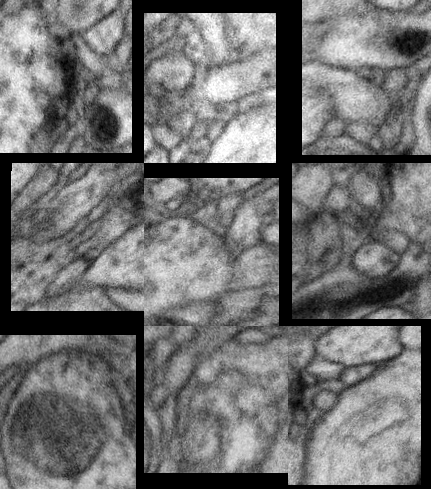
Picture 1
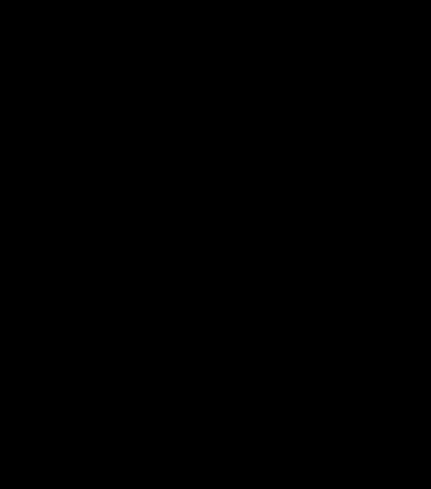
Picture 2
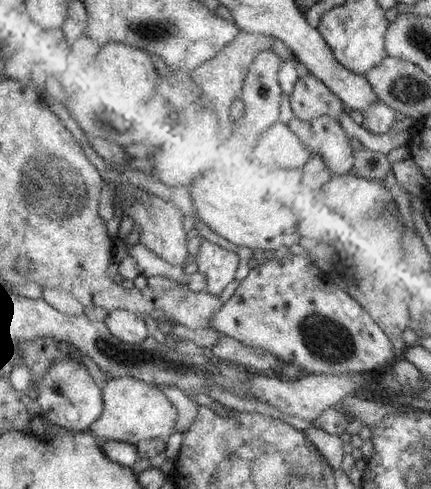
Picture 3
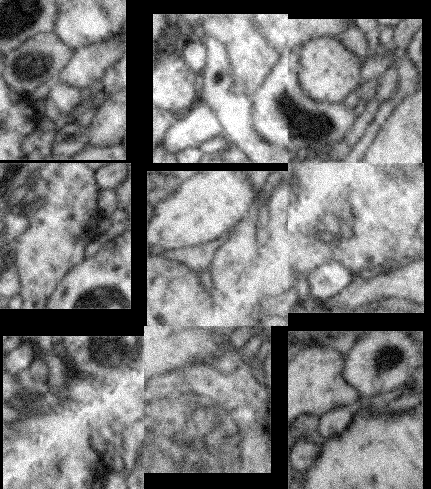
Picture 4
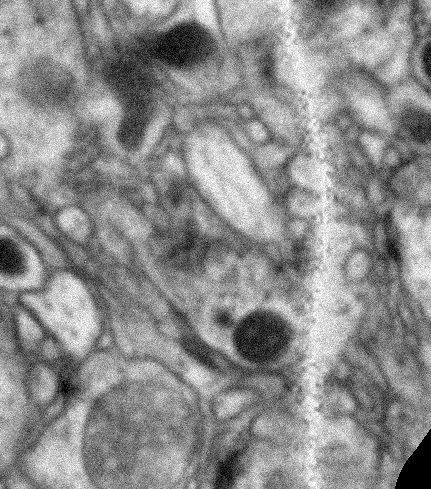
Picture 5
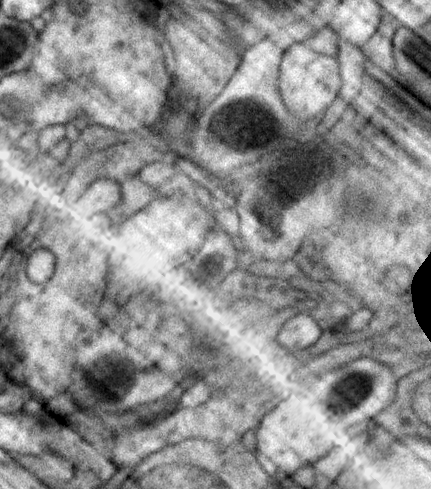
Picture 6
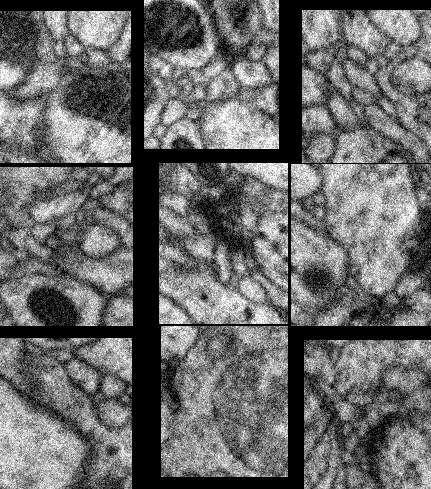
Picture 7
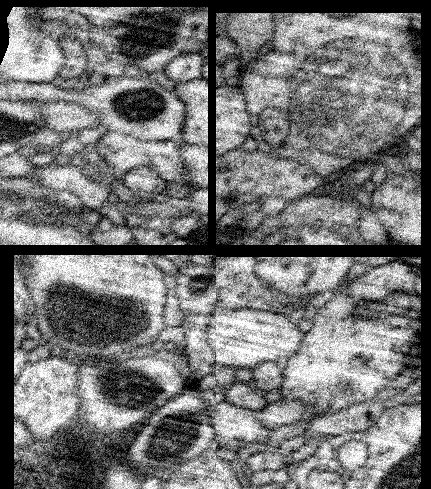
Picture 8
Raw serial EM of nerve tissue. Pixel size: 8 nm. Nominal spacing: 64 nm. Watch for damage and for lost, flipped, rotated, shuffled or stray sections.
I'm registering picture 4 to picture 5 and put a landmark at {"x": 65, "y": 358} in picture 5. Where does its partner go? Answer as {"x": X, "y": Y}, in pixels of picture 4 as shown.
{"x": 294, "y": 427}

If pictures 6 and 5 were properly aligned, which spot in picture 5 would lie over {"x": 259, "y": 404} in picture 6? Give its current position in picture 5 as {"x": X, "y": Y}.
{"x": 110, "y": 305}

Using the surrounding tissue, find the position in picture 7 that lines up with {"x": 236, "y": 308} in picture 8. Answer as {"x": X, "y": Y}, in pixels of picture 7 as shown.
{"x": 264, "y": 185}

